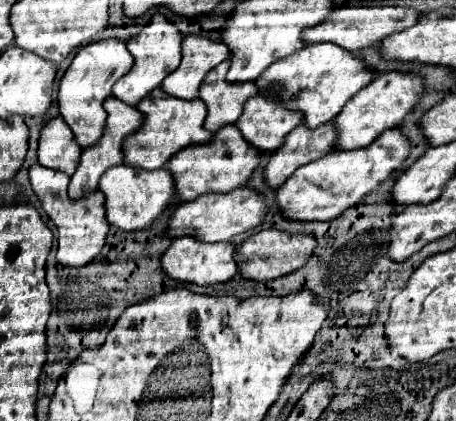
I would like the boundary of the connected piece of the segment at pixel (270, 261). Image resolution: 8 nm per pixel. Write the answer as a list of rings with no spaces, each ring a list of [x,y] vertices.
[[[262,230],[236,246],[234,260],[238,262],[240,274],[244,278],[266,282],[266,280],[286,276],[286,274],[298,270],[300,266],[304,266],[316,246],[318,246],[318,242],[314,242],[314,236],[290,234],[290,232],[282,232],[282,230]]]

